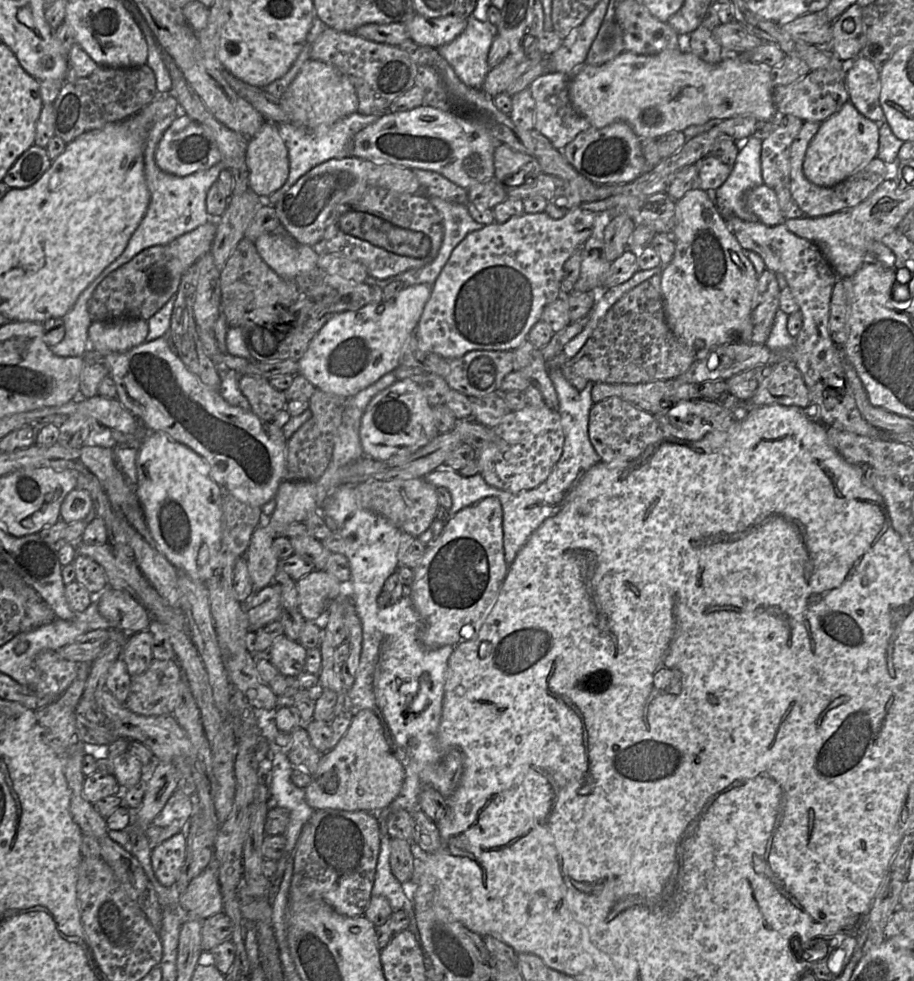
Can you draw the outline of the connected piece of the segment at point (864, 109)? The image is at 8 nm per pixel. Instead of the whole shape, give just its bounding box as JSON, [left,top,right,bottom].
[846,56,885,123]

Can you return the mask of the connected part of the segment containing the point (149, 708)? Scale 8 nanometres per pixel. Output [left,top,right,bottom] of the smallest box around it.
[126,659,182,716]

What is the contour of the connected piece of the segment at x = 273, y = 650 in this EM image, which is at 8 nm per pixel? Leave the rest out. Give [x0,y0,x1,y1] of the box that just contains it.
[269,636,307,677]

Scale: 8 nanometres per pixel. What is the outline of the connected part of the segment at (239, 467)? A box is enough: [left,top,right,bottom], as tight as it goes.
[105,332,287,508]

